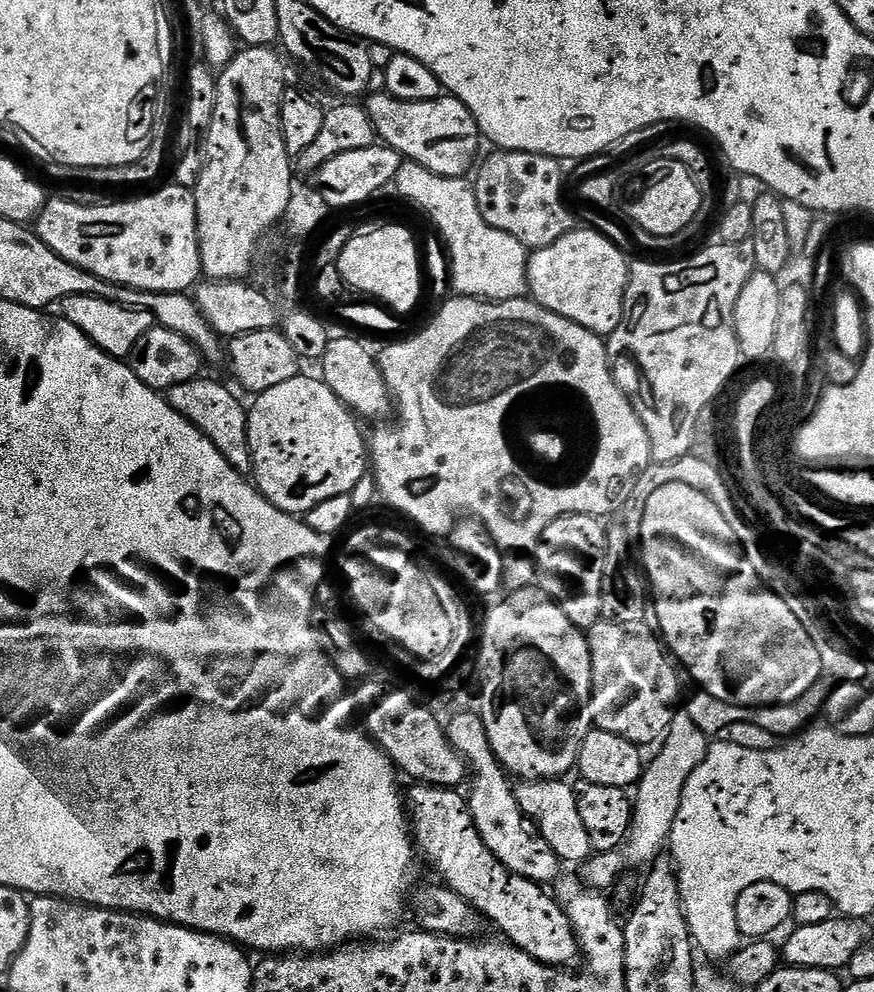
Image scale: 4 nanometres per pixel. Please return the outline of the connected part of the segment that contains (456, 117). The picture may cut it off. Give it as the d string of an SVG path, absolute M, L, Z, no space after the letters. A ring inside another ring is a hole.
M382 90L377 92L371 93L364 105L381 143L440 177L462 178L473 169L482 137L475 118L460 99L446 94L430 102L403 102Z

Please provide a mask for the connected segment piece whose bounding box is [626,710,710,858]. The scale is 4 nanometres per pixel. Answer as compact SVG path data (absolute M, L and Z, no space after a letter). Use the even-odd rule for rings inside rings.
M687 710L677 711L676 715L672 717L667 732L662 737L662 743L659 745L660 753L653 760L647 761L645 770L640 775L640 782L634 788L632 828L628 831L626 841L626 852L629 852L630 855L655 858L665 851L672 835L674 818L678 818L678 806L682 806L682 790L686 790L686 778L690 778L690 774L694 774L694 770L698 770L698 766L702 766L708 753L709 743L710 736L698 728L697 723L690 718L689 712Z

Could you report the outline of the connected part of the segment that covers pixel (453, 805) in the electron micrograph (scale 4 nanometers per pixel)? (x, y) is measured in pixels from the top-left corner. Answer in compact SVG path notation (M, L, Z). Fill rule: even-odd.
M413 783L412 789L406 792L406 811L410 817L410 831L421 857L428 859L428 864L437 872L445 888L458 894L474 910L484 915L489 925L496 924L501 937L507 943L513 944L518 950L530 954L543 964L552 968L565 970L573 967L572 963L581 959L580 943L572 930L570 918L564 912L564 907L555 895L545 885L527 880L525 876L514 874L503 862L492 853L490 846L482 842L482 834L478 834L478 826L470 814L470 806L463 791L455 788L434 788L431 784Z

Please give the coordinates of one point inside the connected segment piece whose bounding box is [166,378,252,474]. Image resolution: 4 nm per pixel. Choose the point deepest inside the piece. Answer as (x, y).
(212, 408)

